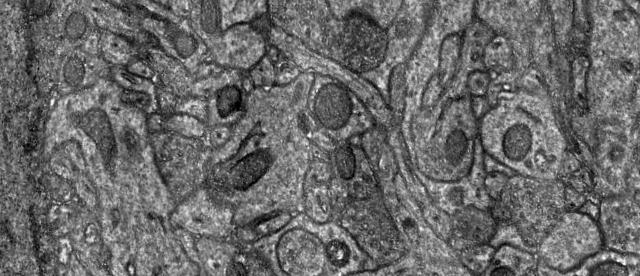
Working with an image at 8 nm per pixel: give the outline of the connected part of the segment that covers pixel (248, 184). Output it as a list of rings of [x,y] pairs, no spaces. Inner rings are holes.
[[[302,71],[295,80],[284,86],[255,87],[248,94],[241,89],[243,116],[231,126],[229,139],[220,147],[212,148],[204,183],[216,202],[233,208],[235,227],[251,226],[254,221],[272,212],[302,211],[305,176],[313,160],[313,142],[306,125],[306,111],[315,75]]]

